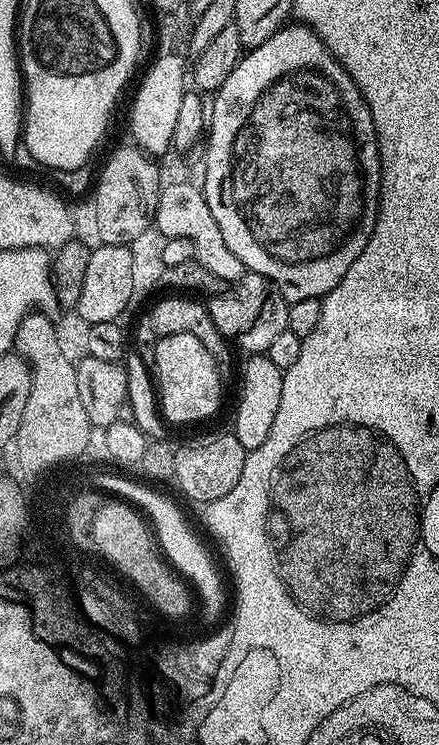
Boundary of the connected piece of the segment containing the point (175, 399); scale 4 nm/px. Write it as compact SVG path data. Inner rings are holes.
M170 334L155 341L156 349L150 356L154 369L155 387L158 389L159 413L169 425L196 424L208 420L220 408L224 396L222 378L210 350L191 334Z

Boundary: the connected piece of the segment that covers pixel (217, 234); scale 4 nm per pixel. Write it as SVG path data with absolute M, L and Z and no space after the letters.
M174 182L165 183L161 187L158 203L153 214L155 229L158 228L161 237L190 238L194 242L195 261L207 268L211 274L222 278L228 283L236 283L245 274L244 263L225 242L222 230L210 211L209 203L206 202L203 189L196 183Z

